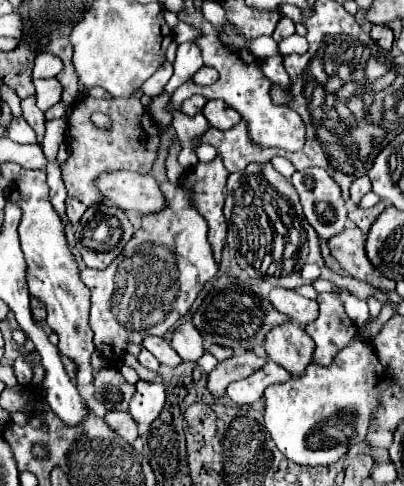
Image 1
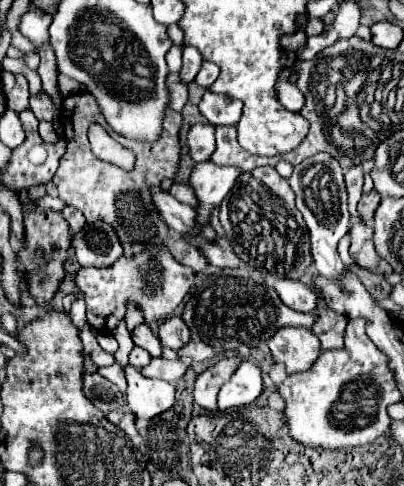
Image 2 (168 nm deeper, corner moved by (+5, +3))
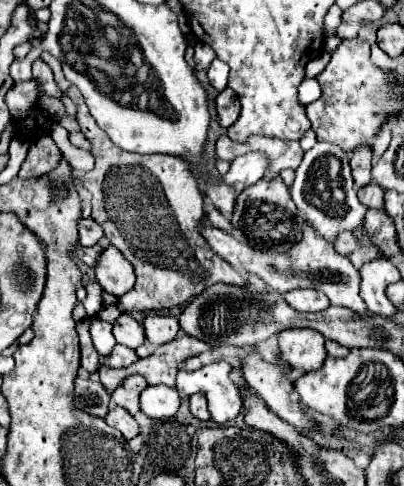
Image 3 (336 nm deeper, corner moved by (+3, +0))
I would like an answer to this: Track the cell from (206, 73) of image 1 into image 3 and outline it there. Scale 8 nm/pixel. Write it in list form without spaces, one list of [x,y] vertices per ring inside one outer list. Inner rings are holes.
[[[214,59],[214,61],[212,61],[212,65],[210,65],[210,69],[208,69],[208,79],[210,79],[210,83],[214,85],[216,91],[226,89],[228,71],[230,71],[230,67],[228,67],[224,61],[220,61],[220,59]]]

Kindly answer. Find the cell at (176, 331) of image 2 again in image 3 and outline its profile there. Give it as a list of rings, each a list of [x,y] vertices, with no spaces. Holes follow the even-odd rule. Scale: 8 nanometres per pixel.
[[[156,313],[146,315],[142,321],[142,327],[144,327],[146,343],[152,347],[172,341],[180,331],[178,319],[174,315],[156,315]]]

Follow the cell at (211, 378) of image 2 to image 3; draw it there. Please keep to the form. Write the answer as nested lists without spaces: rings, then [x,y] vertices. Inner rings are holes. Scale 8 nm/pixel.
[[[196,393],[190,397],[190,413],[200,419],[200,421],[210,421],[210,415],[208,415],[208,409],[206,409],[206,399],[202,393]]]

